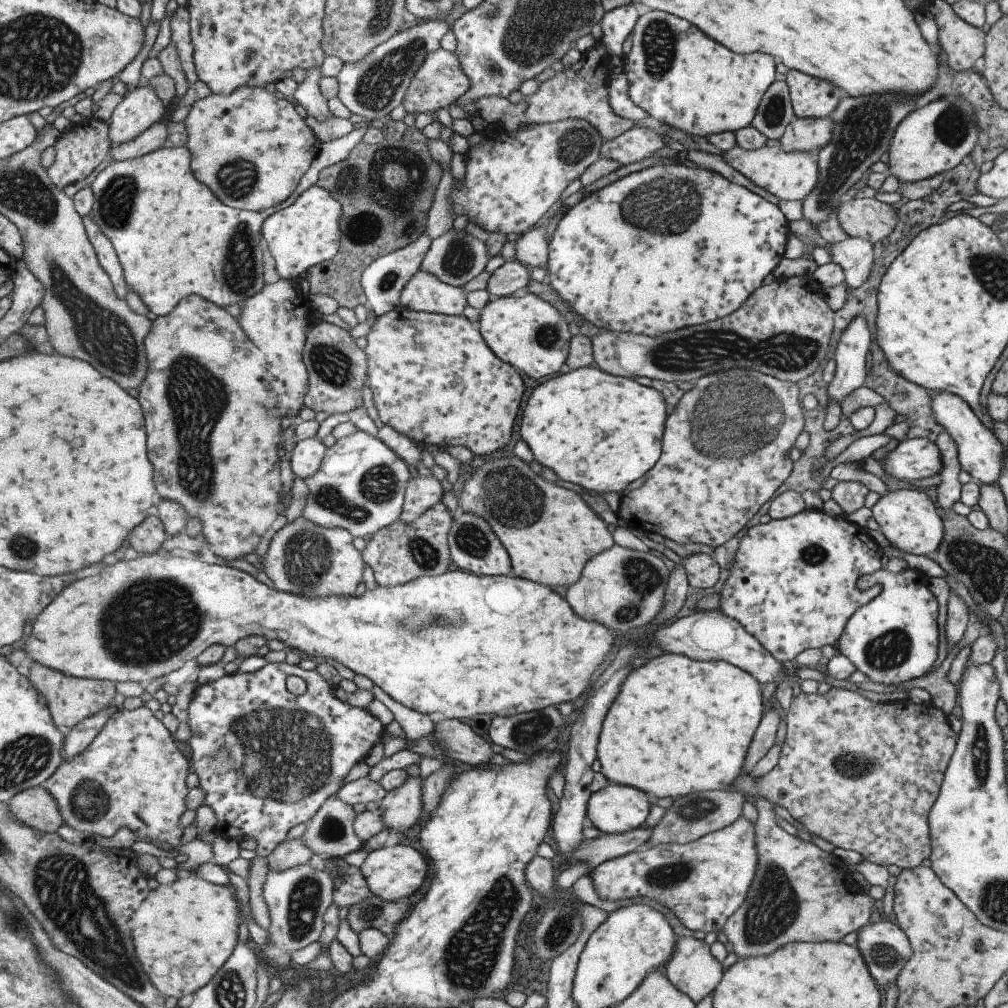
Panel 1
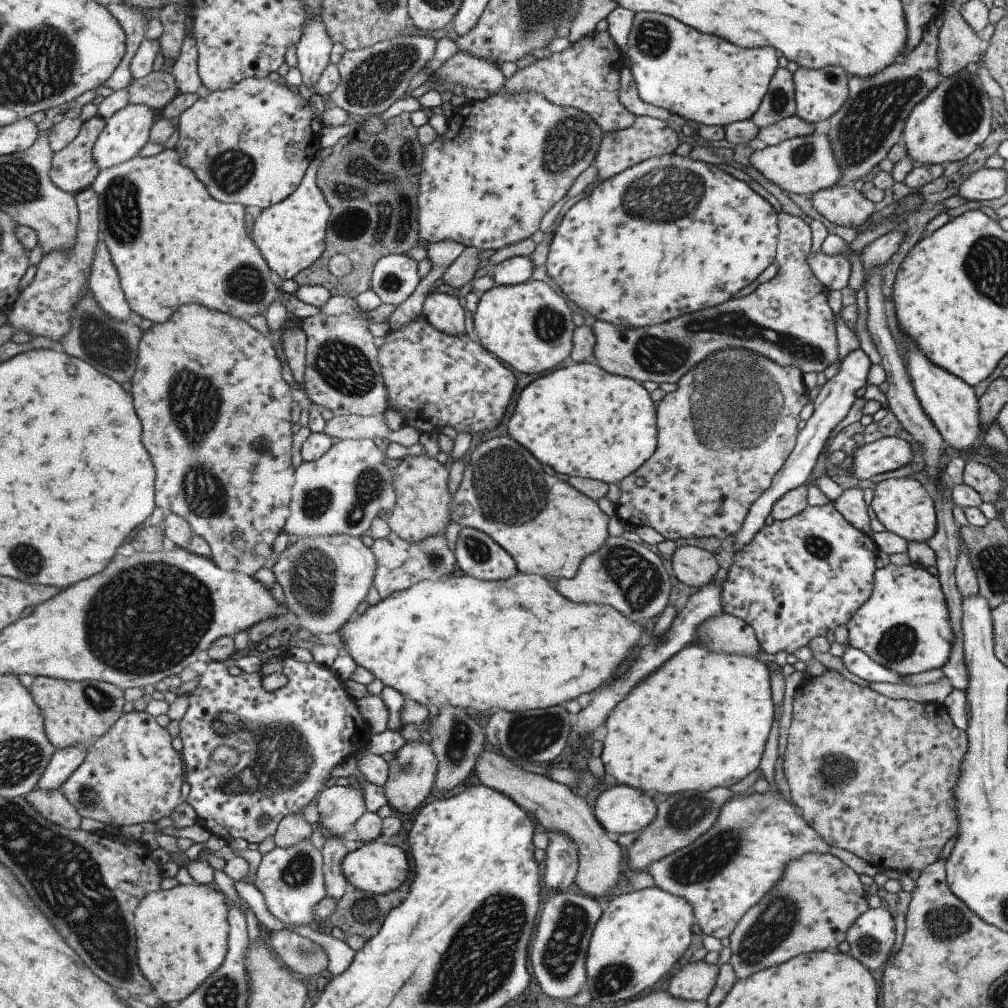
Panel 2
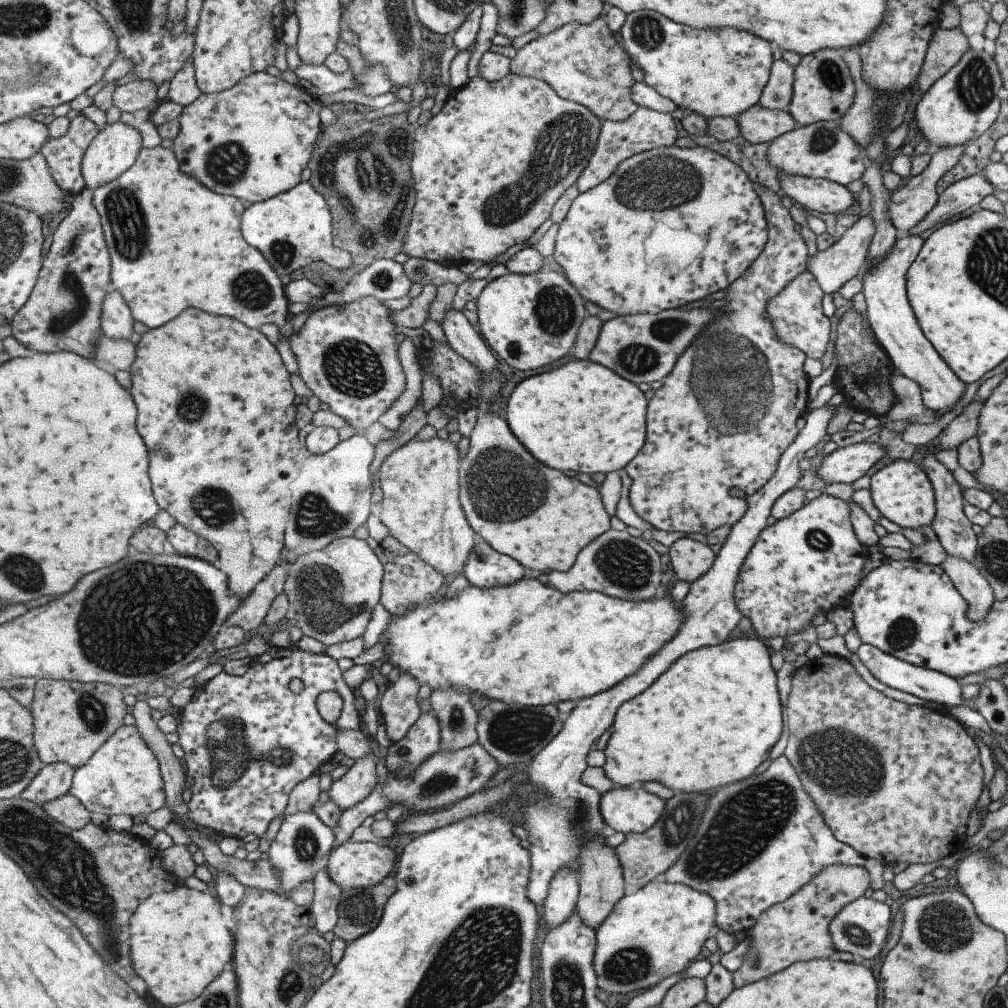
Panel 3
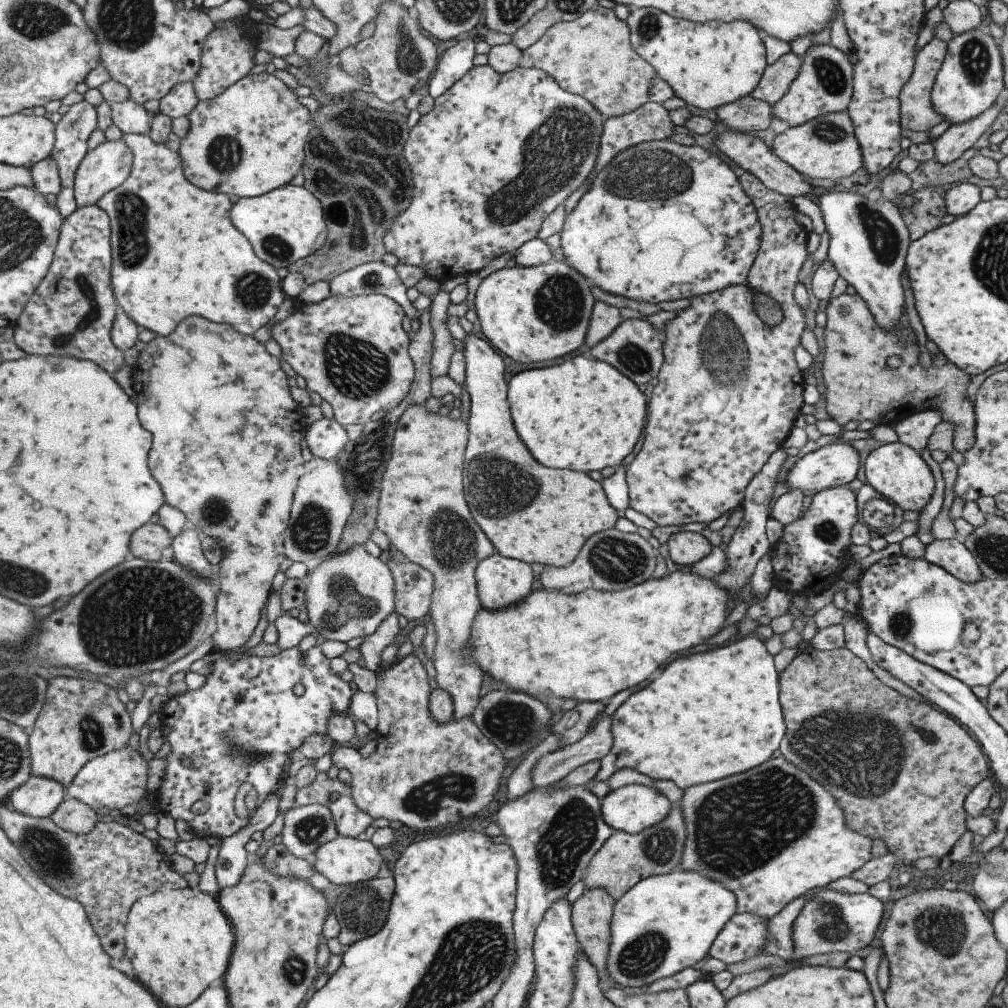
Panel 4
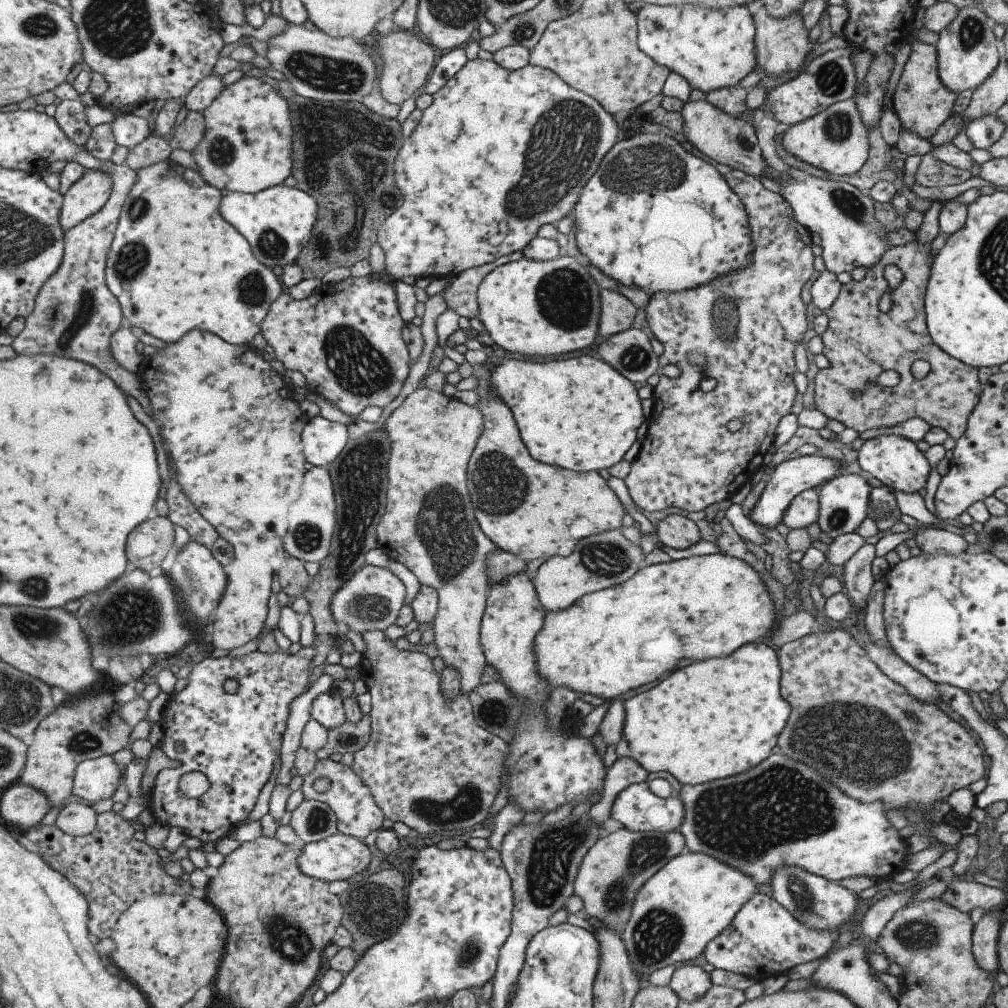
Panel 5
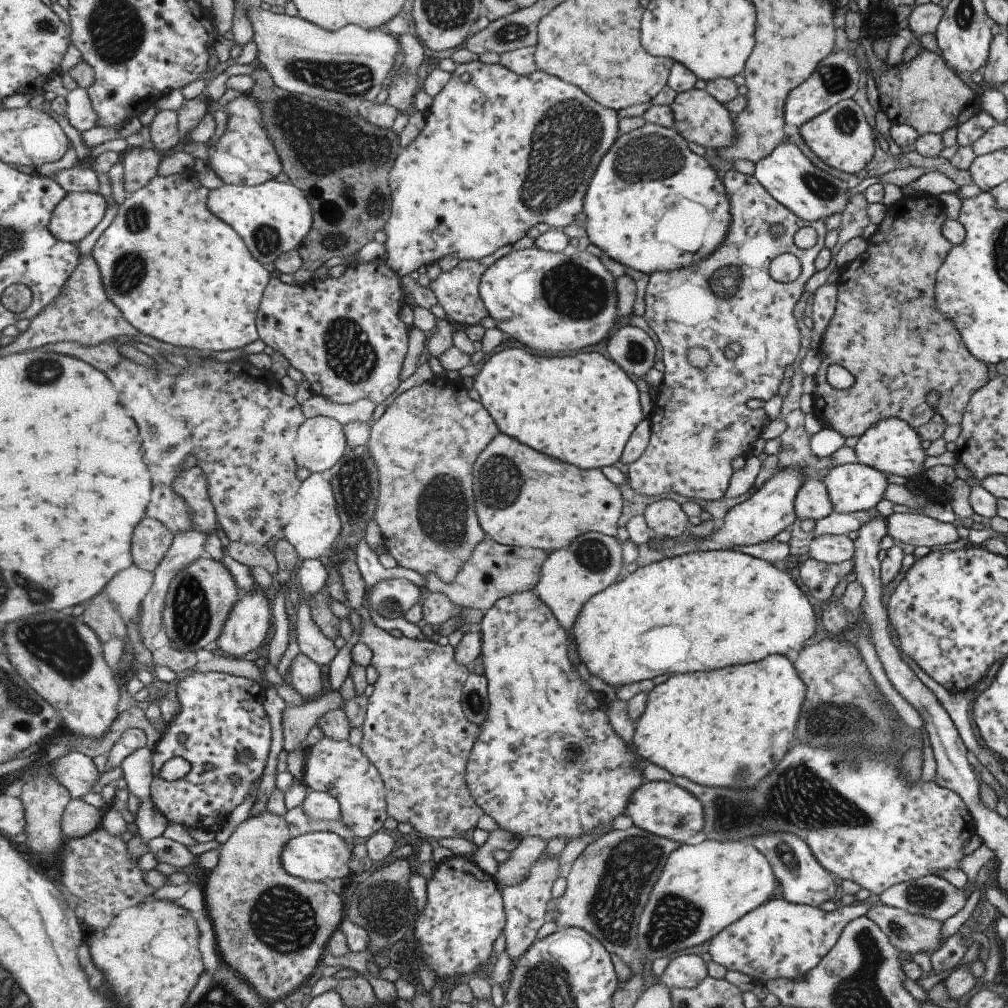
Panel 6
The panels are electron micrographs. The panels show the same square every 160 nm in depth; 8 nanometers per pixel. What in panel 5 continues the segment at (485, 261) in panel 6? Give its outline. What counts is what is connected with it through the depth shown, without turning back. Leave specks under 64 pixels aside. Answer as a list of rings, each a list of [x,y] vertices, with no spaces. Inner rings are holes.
[[[503,255],[490,263],[465,269],[458,275],[452,276],[450,285],[442,291],[447,308],[453,309],[459,316],[473,318],[478,316],[476,290],[482,278],[494,268],[513,260],[513,256]]]

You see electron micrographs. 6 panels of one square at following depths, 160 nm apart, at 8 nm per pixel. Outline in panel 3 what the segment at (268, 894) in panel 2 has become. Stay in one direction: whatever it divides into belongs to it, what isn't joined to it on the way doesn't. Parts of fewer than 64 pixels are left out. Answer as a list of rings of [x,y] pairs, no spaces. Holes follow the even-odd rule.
[[[315,813],[283,815],[277,834],[269,845],[267,860],[278,877],[277,893],[281,898],[290,899],[290,892],[302,883],[311,881],[317,870],[325,864],[330,851],[335,847],[332,830],[323,824]]]

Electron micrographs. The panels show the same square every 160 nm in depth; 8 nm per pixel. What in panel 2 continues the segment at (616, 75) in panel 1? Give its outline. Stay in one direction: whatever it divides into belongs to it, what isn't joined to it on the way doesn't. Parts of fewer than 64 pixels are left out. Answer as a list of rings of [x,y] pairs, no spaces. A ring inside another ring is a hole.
[[[622,66],[619,71],[618,99],[621,106],[636,117],[653,117],[665,121],[671,115],[665,109],[647,104],[639,98],[631,71],[625,66]]]

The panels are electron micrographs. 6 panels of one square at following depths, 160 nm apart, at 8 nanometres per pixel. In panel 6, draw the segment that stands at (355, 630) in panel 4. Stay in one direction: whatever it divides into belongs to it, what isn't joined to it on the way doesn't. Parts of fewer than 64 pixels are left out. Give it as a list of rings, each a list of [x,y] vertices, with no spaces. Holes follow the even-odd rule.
[[[402,577],[381,580],[364,595],[369,608],[387,619],[403,616],[419,602],[417,586]]]

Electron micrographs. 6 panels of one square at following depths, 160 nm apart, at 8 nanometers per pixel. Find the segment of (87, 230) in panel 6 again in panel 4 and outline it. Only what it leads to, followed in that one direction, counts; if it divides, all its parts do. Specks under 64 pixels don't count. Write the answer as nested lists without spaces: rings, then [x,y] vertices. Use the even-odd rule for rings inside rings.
[[[121,137],[117,140],[106,140],[94,149],[89,150],[76,172],[74,195],[80,208],[95,205],[111,189],[121,185],[126,180],[126,177],[129,176],[132,164],[133,154],[131,149]]]

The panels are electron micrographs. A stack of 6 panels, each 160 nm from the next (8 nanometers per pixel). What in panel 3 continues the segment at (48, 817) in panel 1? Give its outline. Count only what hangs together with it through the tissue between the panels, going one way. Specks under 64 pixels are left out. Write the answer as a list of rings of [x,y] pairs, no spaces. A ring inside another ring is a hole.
[[[70,792],[44,804],[44,809],[60,823],[73,830],[82,829],[91,822],[91,811]]]

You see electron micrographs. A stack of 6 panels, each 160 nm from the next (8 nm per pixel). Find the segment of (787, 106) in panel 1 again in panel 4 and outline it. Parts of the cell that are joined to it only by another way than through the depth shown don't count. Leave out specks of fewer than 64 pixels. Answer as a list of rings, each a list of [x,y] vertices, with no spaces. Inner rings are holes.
[[[788,52],[766,65],[757,86],[751,91],[753,98],[774,105],[789,88],[799,72],[801,61]]]

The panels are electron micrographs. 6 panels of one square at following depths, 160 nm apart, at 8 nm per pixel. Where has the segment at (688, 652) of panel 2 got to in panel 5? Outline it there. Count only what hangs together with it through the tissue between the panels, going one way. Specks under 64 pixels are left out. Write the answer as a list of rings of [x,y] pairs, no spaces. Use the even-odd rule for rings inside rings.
[[[760,640],[750,642],[751,646],[743,646],[737,652],[727,655],[727,658],[713,657],[705,662],[691,662],[683,668],[673,670],[666,678],[645,692],[639,694],[626,695],[622,702],[624,706],[624,721],[621,738],[615,744],[615,754],[617,757],[629,757],[635,760],[643,770],[649,772],[669,772],[681,785],[698,785],[711,782],[717,779],[724,779],[737,773],[746,771],[771,754],[771,748],[777,744],[779,733],[784,729],[791,707],[790,704],[780,694],[781,671],[778,663],[778,655],[773,649],[765,645]]]

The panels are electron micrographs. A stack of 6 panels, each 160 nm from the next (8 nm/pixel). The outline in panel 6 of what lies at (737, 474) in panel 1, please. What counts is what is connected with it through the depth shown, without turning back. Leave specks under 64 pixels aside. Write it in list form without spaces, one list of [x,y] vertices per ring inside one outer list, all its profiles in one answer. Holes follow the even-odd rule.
[[[729,169],[720,182],[724,186],[730,210],[730,225],[722,245],[707,258],[699,258],[689,267],[669,273],[650,274],[644,291],[642,317],[661,344],[664,372],[657,387],[657,395],[652,401],[653,409],[648,415],[649,440],[640,456],[627,468],[626,480],[635,494],[659,496],[675,492],[689,501],[719,500],[733,474],[731,460],[739,456],[744,459],[751,456],[753,443],[759,438],[761,428],[769,422],[763,403],[777,394],[785,368],[795,362],[799,352],[799,331],[791,311],[804,291],[805,283],[816,272],[815,257],[823,248],[826,233],[823,221],[801,220],[788,208],[781,206],[755,180],[754,175]],[[771,224],[781,225],[785,230],[783,236],[771,238]],[[801,226],[811,226],[816,232],[816,242],[811,248],[799,249],[793,245],[793,234]],[[781,253],[792,254],[800,264],[800,274],[788,283],[775,282],[768,275],[771,259]],[[730,342],[737,342],[741,346],[741,353],[734,360],[723,357],[723,349]],[[693,346],[702,346],[711,355],[711,361],[703,371],[691,367],[686,361],[685,353]]]

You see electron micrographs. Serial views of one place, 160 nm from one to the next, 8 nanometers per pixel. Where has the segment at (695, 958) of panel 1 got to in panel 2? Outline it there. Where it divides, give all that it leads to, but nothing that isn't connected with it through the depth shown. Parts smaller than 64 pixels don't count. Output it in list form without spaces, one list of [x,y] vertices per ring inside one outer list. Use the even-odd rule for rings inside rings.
[[[703,959],[684,963],[664,984],[664,989],[673,997],[684,1001],[705,1001],[709,996],[718,967],[706,964]]]

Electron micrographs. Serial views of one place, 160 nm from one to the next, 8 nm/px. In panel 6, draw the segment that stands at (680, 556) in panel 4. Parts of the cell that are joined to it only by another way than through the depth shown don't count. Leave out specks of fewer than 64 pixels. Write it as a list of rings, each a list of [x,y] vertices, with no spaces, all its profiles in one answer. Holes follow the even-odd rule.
[[[659,500],[647,505],[642,516],[651,532],[665,539],[675,539],[690,527],[688,517],[672,500]]]

